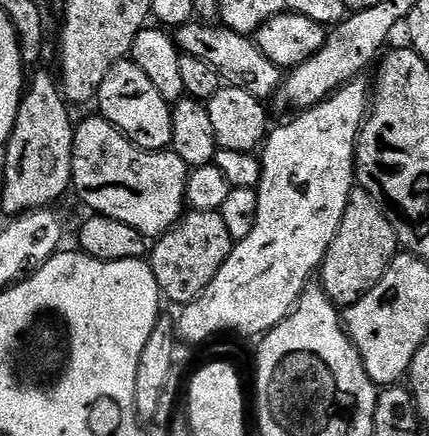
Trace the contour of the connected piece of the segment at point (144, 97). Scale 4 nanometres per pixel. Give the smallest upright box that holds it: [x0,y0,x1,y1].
[97,58,173,152]

